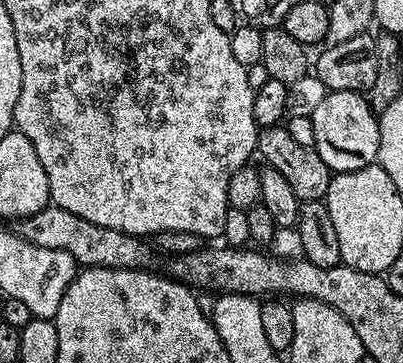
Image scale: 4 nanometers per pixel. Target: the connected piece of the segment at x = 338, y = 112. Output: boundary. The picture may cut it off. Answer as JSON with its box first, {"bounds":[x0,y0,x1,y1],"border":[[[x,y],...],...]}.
{"bounds":[310,90,380,174],"border":[[[333,90],[318,104],[318,109],[310,119],[312,125],[311,145],[316,147],[318,156],[328,165],[329,170],[337,174],[354,172],[358,168],[373,165],[380,156],[380,120],[377,111],[373,110],[367,97],[363,93],[338,92]]]}

